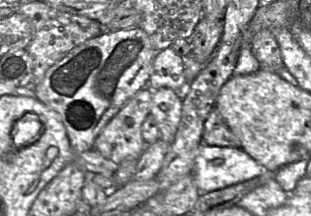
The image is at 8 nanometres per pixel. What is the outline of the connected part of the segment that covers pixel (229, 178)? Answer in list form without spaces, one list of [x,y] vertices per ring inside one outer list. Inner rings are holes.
[[[201,142],[193,178],[201,193],[220,190],[253,178],[265,170],[241,148],[208,146]]]

